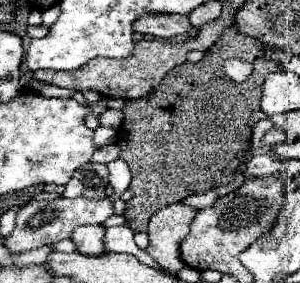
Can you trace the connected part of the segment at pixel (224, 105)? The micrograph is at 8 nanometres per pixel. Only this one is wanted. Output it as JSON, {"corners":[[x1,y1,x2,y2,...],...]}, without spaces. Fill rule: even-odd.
{"corners":[[235,26,223,32,223,38,219,38,205,54,205,58,197,64,185,62,183,66,177,66,177,70,171,70,145,98,137,100,125,100,125,120,117,132,117,146,119,146,119,158,125,160,131,168,133,180,129,190,133,192,133,198,127,202,125,218,129,220,127,226,133,232,147,232,147,222,155,210,161,210,163,206,171,202,185,200,193,194,203,194,211,188,217,188,221,184,227,184,235,180,235,176,245,168,245,164,251,160,251,130,253,126,267,118,267,114,261,110,261,88,265,78,271,72,281,72,283,68,275,64,271,58,265,56,265,44,259,38,241,34],[227,58,243,58,253,64,253,74,247,82,233,82,223,74,223,62]]}

